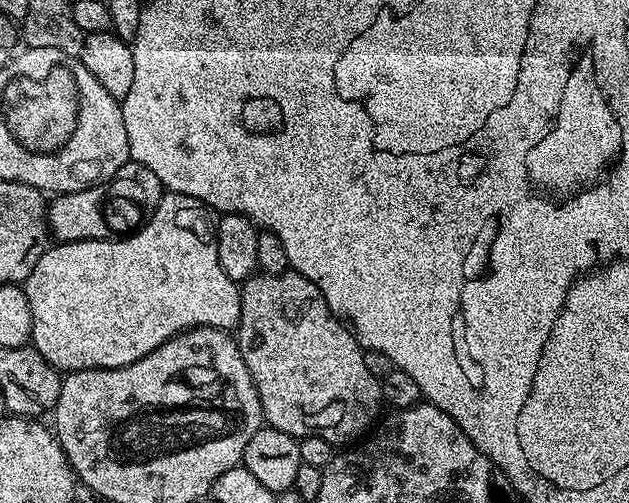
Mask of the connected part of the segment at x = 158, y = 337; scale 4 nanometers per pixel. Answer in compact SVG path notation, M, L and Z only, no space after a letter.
M172 192L162 193L155 212L140 230L134 230L128 236L104 238L103 240L79 240L78 242L57 242L46 249L45 255L31 268L23 283L27 304L31 304L31 320L33 321L33 337L31 344L48 362L61 372L74 370L110 370L123 368L127 364L135 364L147 352L159 348L167 340L184 330L193 330L197 326L210 326L220 330L232 331L241 319L241 292L238 283L223 272L223 264L219 264L217 251L217 228L214 215L208 206L203 205L195 196L183 196Z

